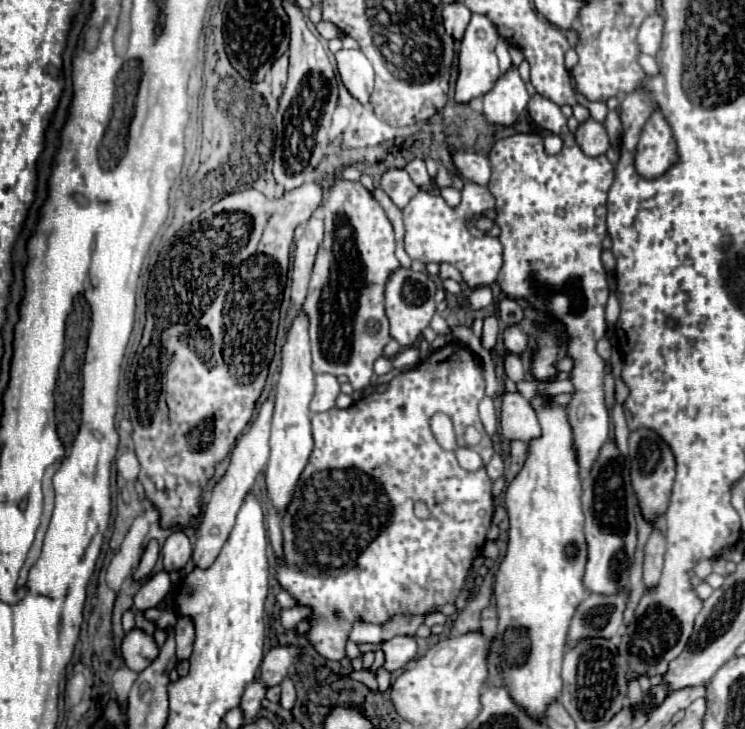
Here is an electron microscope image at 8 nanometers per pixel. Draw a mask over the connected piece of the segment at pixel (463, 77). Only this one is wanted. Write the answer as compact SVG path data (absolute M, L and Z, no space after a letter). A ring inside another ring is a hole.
M474 13L466 27L462 45L460 45L460 57L458 57L460 71L458 71L458 81L456 81L456 101L468 103L476 97L482 97L486 91L490 91L494 79L498 79L498 75L500 75L498 59L494 53L496 41L498 41L498 31L496 31L494 23L486 15Z

